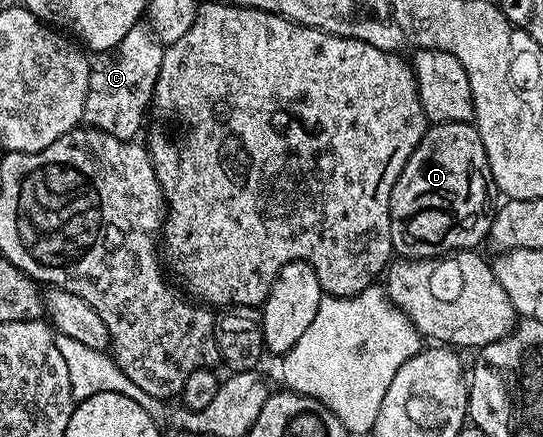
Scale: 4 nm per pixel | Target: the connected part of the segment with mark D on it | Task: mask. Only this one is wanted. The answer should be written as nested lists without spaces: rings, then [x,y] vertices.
[[[439,121],[431,124],[420,143],[412,151],[408,163],[404,163],[404,171],[396,179],[390,196],[390,230],[392,231],[392,243],[394,253],[399,258],[409,260],[424,260],[426,258],[441,258],[443,255],[452,254],[459,250],[477,250],[478,244],[483,244],[490,233],[491,210],[486,210],[486,189],[482,184],[490,181],[490,168],[488,167],[488,155],[484,151],[484,143],[480,139],[477,128],[469,121]]]

